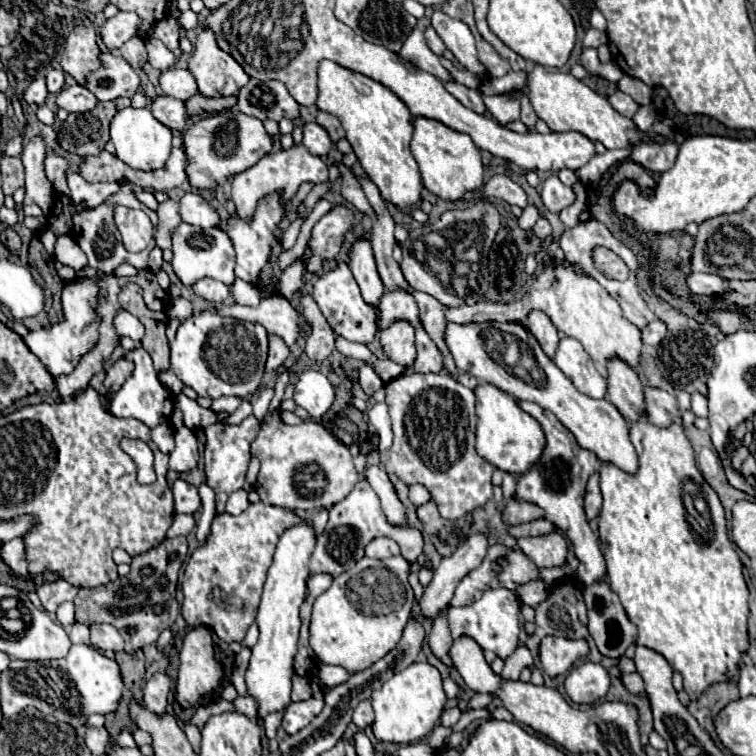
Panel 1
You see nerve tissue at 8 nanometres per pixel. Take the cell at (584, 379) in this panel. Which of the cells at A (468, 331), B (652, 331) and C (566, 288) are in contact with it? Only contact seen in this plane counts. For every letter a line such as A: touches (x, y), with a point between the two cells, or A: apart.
A: touches (572, 382)
B: apart
C: touches (586, 352)

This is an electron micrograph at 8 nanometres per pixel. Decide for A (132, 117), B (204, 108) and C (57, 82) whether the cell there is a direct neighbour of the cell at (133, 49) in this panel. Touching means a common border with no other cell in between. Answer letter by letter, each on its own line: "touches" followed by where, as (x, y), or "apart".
A: apart
B: apart
C: apart

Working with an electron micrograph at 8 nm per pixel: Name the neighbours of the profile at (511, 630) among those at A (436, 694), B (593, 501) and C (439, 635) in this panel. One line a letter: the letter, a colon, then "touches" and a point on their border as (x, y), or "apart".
A: apart
B: apart
C: touches (448, 624)

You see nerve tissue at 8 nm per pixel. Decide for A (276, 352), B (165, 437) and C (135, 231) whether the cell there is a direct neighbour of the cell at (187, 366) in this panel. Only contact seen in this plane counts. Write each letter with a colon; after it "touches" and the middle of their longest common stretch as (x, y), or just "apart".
A: touches (267, 353)
B: apart
C: apart

